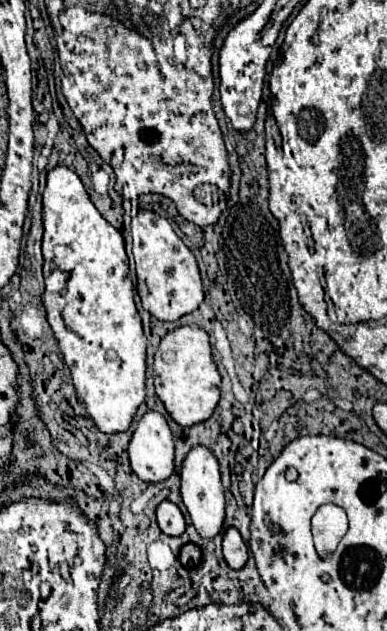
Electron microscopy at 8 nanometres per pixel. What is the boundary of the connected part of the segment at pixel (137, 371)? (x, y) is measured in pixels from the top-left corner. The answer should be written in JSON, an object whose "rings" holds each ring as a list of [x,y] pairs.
{"rings":[[[56,166],[48,172],[48,184],[42,194],[44,204],[44,306],[48,322],[70,368],[78,398],[84,402],[88,414],[100,432],[116,434],[126,432],[138,406],[146,396],[146,336],[142,320],[134,304],[134,285],[130,278],[128,258],[124,252],[122,234],[110,226],[96,206],[90,202],[80,178],[64,168]]]}

